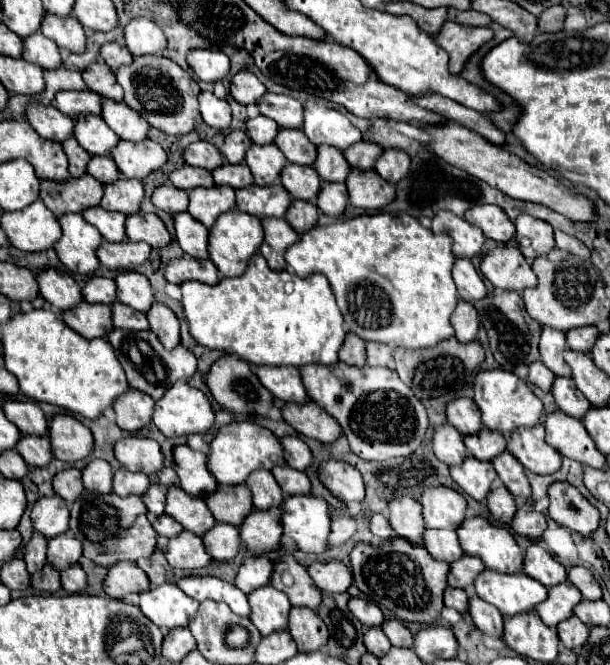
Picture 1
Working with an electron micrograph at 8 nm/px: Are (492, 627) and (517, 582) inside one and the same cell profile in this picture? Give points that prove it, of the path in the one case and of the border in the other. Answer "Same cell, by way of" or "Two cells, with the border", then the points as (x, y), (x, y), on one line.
Two cells, with the border (473, 589), (477, 592), (477, 595), (483, 601), (488, 601), (491, 605), (494, 605), (501, 612), (501, 615), (504, 615), (504, 617)

